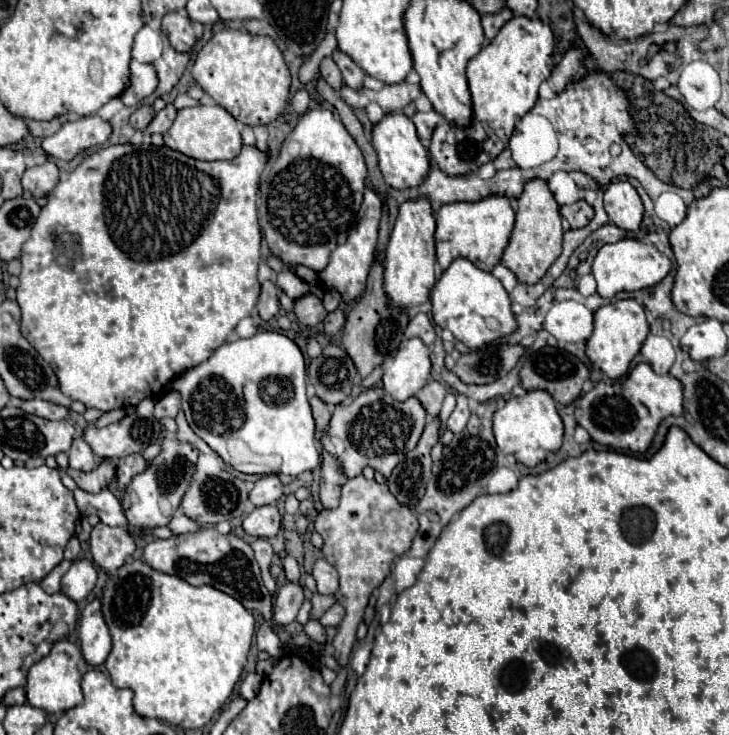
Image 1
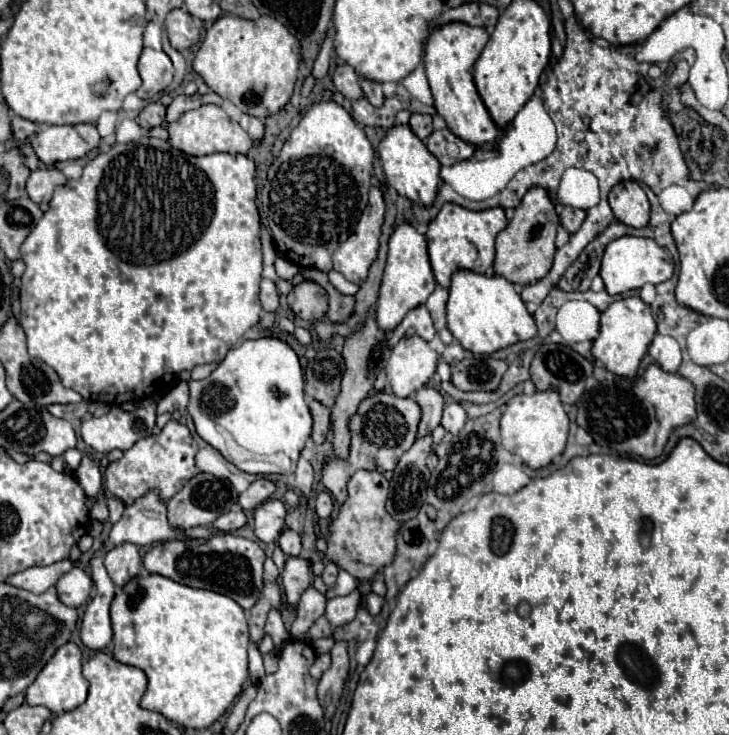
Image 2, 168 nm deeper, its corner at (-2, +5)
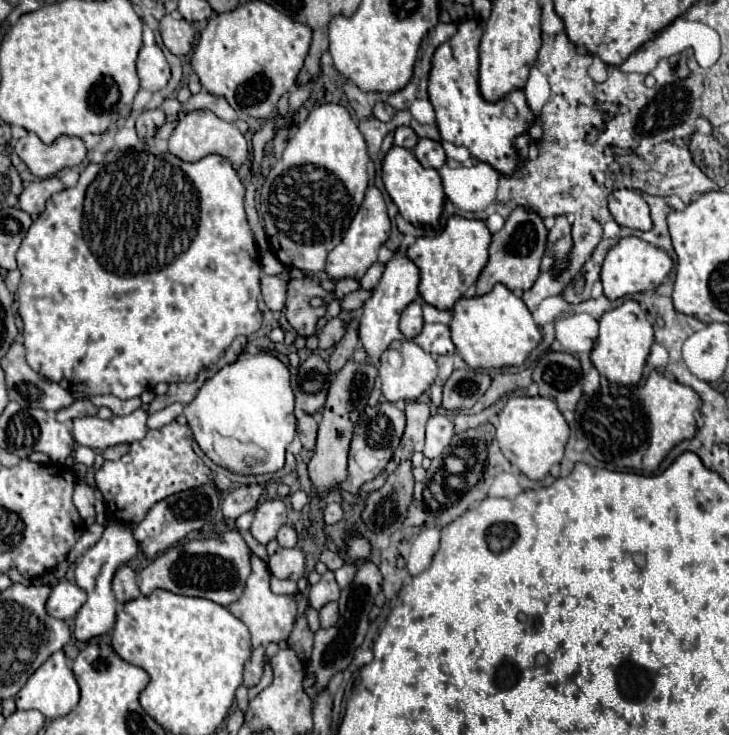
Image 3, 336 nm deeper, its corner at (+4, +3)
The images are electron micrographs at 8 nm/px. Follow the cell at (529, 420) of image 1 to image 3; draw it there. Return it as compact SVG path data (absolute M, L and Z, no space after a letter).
M541 396L509 398L505 408L497 414L497 442L503 456L531 480L543 480L553 464L559 464L569 438L569 424L559 412L557 404Z

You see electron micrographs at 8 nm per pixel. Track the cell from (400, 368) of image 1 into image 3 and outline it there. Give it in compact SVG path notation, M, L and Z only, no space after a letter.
M397 340L381 356L379 378L383 382L383 396L389 402L397 402L397 400L413 402L435 382L437 364L435 364L433 356L429 352L425 352L423 348L419 348L415 342L411 342L411 340L401 340L399 342Z

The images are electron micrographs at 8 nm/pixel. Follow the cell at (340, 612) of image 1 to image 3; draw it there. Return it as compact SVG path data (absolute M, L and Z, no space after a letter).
M337 602L325 604L325 608L321 608L321 612L319 612L319 618L321 618L321 628L331 628L339 618Z

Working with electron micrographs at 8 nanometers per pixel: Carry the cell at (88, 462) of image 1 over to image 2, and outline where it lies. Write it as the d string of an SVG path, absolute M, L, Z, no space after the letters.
M87 450L81 452L81 456L83 456L81 464L75 470L77 480L79 480L79 484L81 484L81 488L85 490L87 496L97 496L99 490L103 488L103 478L101 478L101 472L99 472L99 464Z

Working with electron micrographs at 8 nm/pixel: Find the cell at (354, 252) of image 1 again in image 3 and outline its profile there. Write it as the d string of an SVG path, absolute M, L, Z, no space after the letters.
M369 186L365 192L365 200L363 200L361 208L357 210L355 218L351 220L349 230L345 232L341 244L335 246L327 256L327 264L325 264L327 276L331 280L341 280L341 278L361 280L365 276L365 272L371 268L371 264L377 262L377 252L379 252L381 244L387 242L389 234L391 234L391 220L387 216L387 204L383 200L383 194L379 188Z

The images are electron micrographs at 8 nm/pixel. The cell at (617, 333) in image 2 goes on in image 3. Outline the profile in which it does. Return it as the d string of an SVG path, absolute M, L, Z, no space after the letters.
M625 300L619 308L605 312L599 320L599 338L591 352L591 360L601 376L609 382L635 386L639 384L645 368L645 360L649 356L653 344L653 324L645 310L641 310L639 302Z

